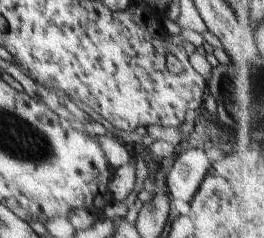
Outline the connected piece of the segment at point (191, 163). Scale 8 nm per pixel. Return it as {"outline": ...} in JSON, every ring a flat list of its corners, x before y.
{"outline":[[188,149,178,153,165,181,172,199,190,203,210,169,214,150]]}

